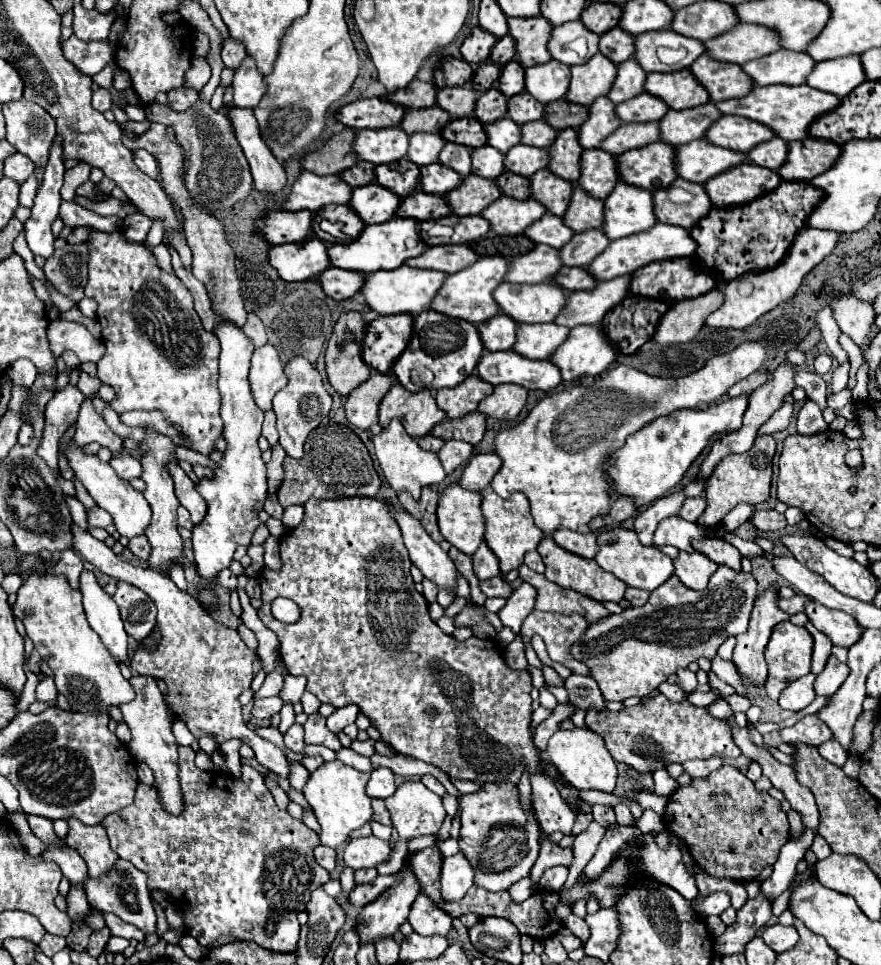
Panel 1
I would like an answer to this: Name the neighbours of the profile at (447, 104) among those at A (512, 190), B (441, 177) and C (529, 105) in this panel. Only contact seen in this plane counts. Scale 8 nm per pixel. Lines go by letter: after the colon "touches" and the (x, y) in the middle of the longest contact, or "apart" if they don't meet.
A: apart
B: apart
C: apart

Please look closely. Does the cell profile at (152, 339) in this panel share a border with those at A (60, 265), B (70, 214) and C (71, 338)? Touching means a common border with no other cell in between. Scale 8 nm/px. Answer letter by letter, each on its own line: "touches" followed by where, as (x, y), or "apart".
A: touches (87, 269)
B: touches (106, 232)
C: touches (104, 351)

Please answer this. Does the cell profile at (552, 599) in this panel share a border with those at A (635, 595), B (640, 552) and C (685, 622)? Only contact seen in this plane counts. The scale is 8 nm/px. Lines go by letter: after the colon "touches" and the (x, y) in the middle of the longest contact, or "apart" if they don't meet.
A: apart
B: apart
C: touches (600, 619)

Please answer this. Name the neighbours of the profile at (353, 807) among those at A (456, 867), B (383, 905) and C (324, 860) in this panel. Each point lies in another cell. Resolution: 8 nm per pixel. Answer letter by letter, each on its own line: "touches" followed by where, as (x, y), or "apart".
A: apart
B: apart
C: touches (327, 846)

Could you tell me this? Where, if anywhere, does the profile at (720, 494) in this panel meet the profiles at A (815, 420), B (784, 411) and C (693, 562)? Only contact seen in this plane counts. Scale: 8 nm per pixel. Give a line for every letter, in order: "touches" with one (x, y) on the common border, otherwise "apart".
A: apart
B: touches (764, 434)
C: apart

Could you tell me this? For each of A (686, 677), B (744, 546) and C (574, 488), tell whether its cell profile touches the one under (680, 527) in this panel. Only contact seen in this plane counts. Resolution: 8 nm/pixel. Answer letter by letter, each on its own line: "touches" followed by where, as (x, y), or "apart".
A: apart
B: apart
C: apart

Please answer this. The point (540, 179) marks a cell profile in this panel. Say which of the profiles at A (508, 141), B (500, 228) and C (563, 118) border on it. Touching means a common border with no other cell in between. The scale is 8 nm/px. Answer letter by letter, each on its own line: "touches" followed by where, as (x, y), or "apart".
A: apart
B: touches (540, 204)
C: apart

